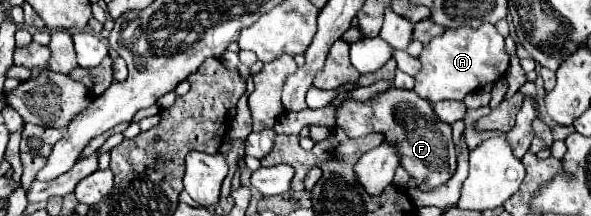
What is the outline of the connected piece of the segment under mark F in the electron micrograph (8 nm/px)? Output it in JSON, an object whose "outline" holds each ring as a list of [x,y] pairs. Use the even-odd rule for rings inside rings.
{"outline":[[[386,90],[368,102],[344,102],[336,114],[336,124],[346,130],[350,138],[360,138],[370,132],[382,132],[388,142],[400,148],[400,164],[416,180],[418,190],[430,192],[448,182],[456,172],[456,152],[452,142],[452,128],[436,118],[432,104],[412,90]]]}

